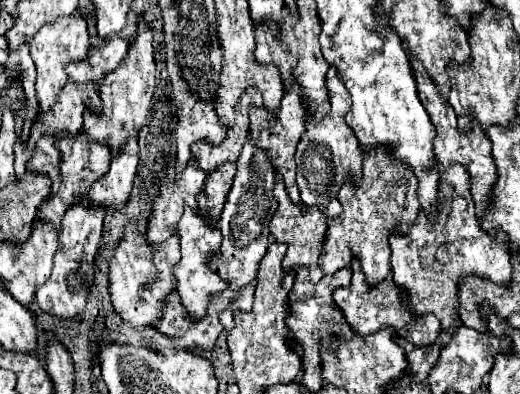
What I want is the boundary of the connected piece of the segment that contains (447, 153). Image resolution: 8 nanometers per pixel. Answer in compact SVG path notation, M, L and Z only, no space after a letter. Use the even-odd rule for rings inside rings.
M409 54L409 60L411 60L411 70L413 70L413 76L417 82L417 96L419 96L421 104L427 108L427 114L431 116L431 122L435 126L435 156L445 168L451 164L463 164L467 168L467 172L471 176L471 196L477 204L477 216L481 216L481 212L487 206L489 190L495 184L495 164L491 160L491 142L487 140L483 128L477 124L473 124L471 130L463 132L457 124L457 114L453 112L449 100L447 98L443 100L443 96L435 88L429 72L423 68L423 64L419 64L419 60L413 54Z

